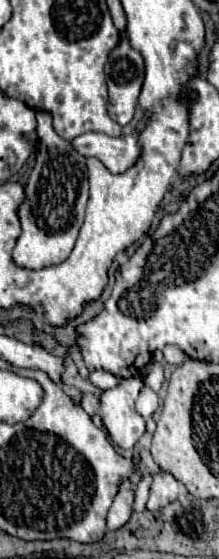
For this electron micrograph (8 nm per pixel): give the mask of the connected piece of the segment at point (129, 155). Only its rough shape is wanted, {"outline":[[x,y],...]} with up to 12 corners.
{"outline":[[87,132],[73,140],[85,156],[93,156],[113,174],[127,172],[141,156],[139,134],[111,138]]}

